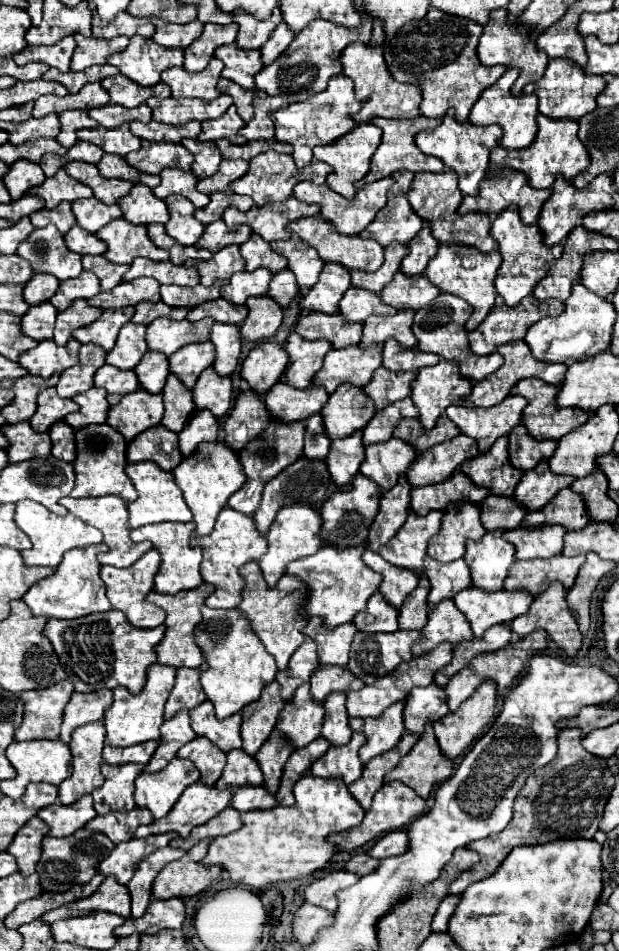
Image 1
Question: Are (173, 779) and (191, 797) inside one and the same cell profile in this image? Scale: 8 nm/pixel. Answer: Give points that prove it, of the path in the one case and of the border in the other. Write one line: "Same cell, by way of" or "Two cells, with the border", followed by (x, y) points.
Two cells, with the border (155, 819), (164, 818), (174, 807), (182, 792), (190, 784), (200, 779)

